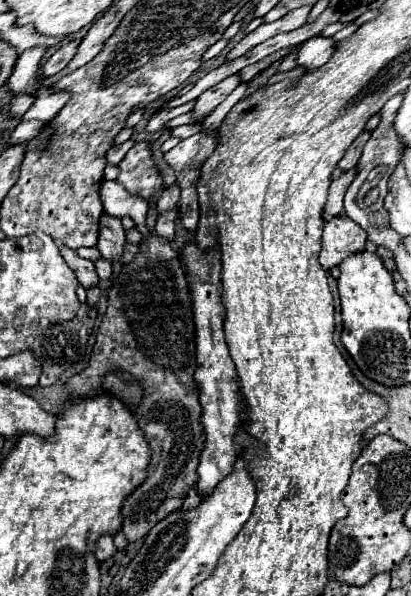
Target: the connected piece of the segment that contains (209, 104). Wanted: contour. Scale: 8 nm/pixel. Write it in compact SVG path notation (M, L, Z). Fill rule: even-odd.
M235 73L227 79L223 79L221 83L217 83L213 89L207 89L197 101L195 101L195 107L193 107L193 123L201 123L205 117L211 115L211 111L241 83L241 77Z

